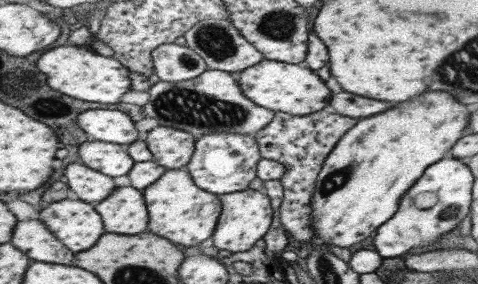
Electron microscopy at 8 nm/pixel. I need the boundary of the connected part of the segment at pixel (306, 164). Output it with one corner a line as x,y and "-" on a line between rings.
328,109
306,116
276,112
274,120
255,134
262,156
265,159
279,160
287,166
287,173
281,177
286,189
281,217
287,231
298,241
312,244
318,241
313,225
313,203
319,174
326,164
327,156
359,120
360,118
347,117

